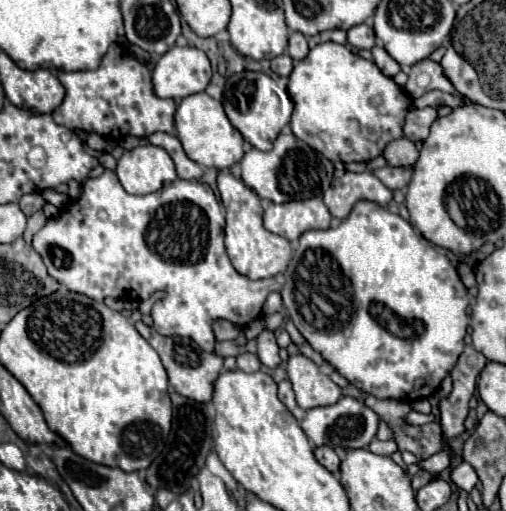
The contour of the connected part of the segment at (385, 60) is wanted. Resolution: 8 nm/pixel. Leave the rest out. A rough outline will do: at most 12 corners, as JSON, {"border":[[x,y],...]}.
{"border":[[374,47],[372,57],[386,77],[394,77],[400,65],[386,53]]}

